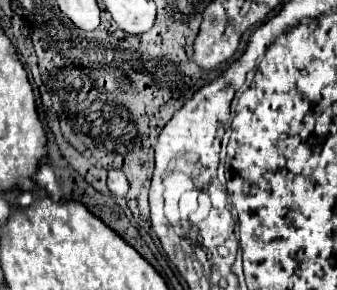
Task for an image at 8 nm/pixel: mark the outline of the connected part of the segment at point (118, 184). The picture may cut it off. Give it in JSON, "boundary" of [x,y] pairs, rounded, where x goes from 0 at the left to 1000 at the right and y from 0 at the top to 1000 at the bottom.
{"boundary":[[[326,586],[326,593],[320,593],[320,648],[326,648],[332,669],[368,683],[374,662],[386,655],[386,634],[380,634],[374,607],[368,607],[356,586]]]}

